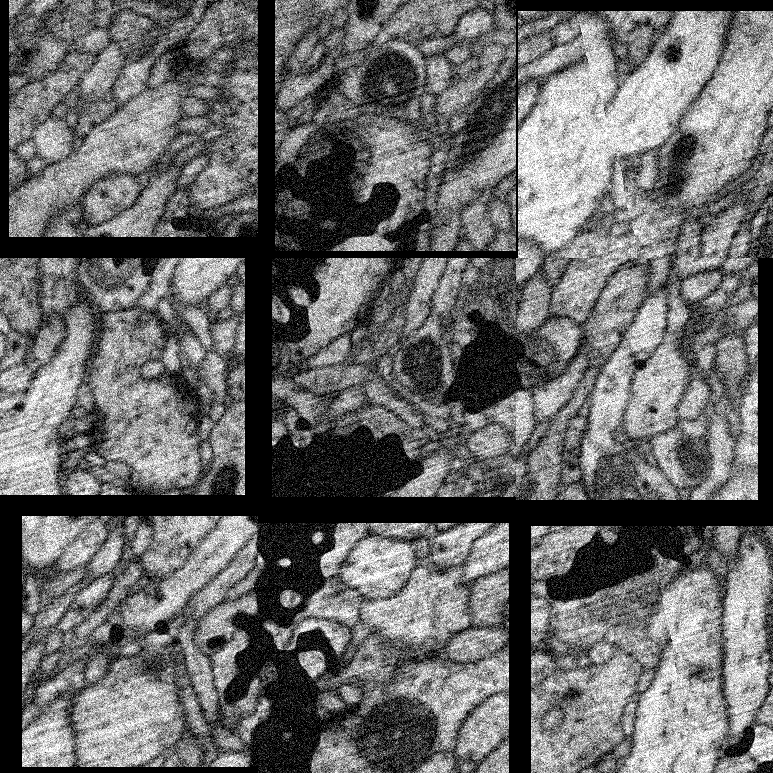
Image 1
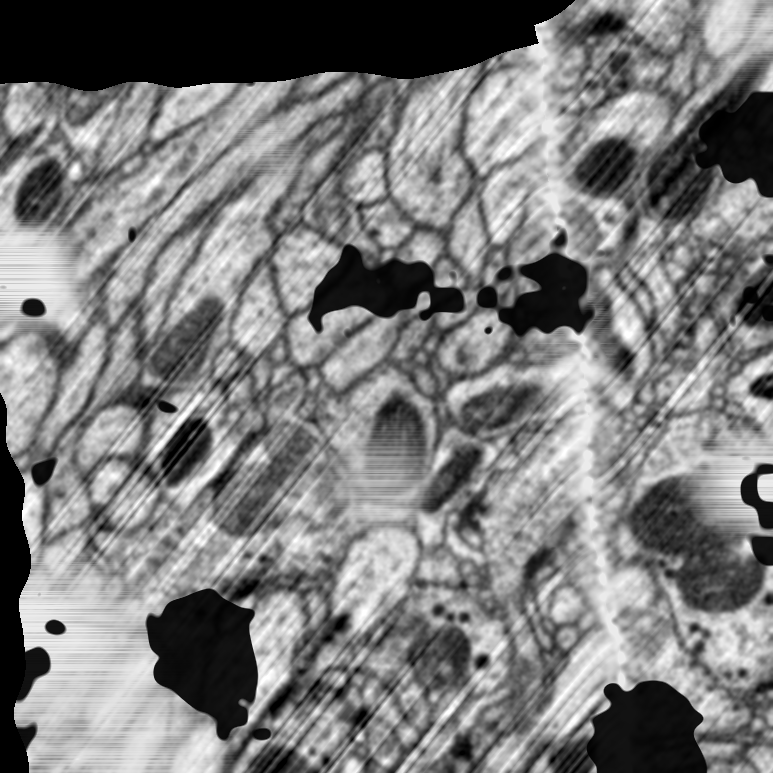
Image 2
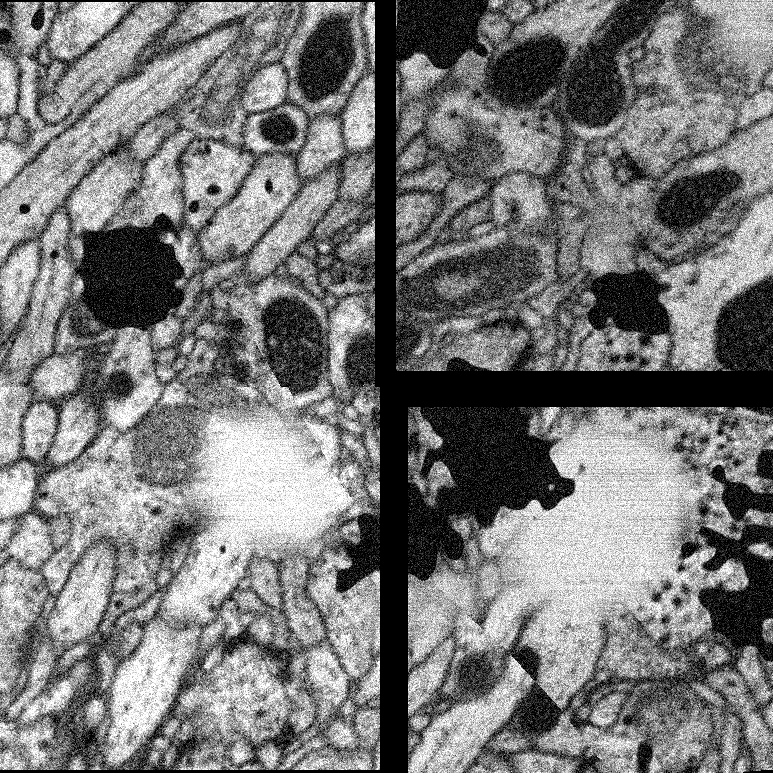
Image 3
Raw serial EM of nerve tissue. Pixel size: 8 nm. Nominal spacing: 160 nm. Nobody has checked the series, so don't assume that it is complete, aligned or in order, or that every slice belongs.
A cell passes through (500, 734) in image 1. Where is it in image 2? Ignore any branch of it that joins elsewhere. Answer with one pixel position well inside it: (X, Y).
(472, 348)

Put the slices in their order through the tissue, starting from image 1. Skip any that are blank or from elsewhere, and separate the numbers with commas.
1, 3, 2

